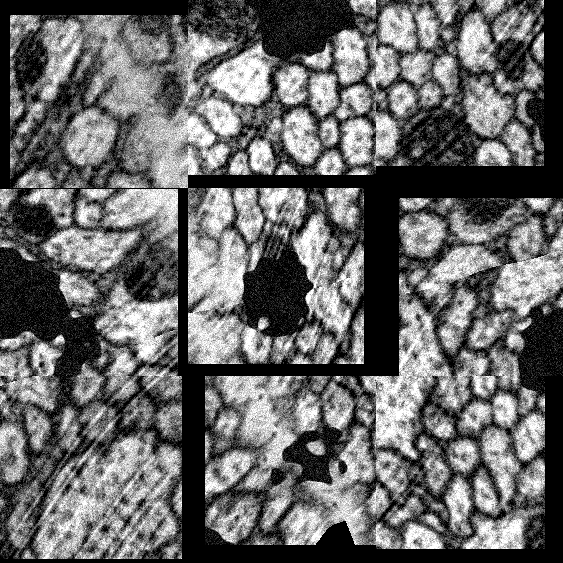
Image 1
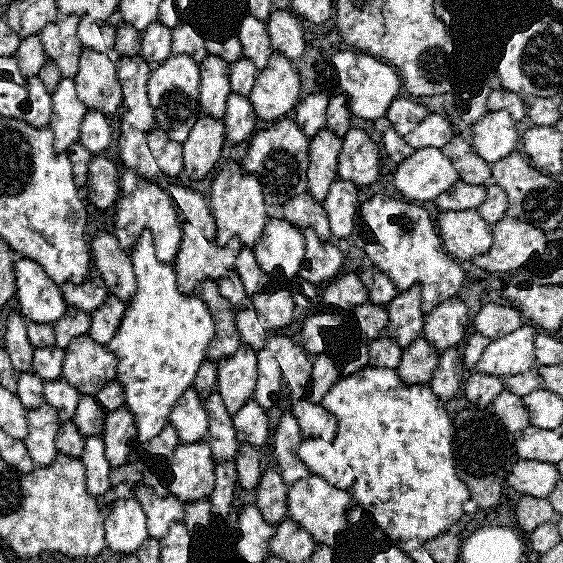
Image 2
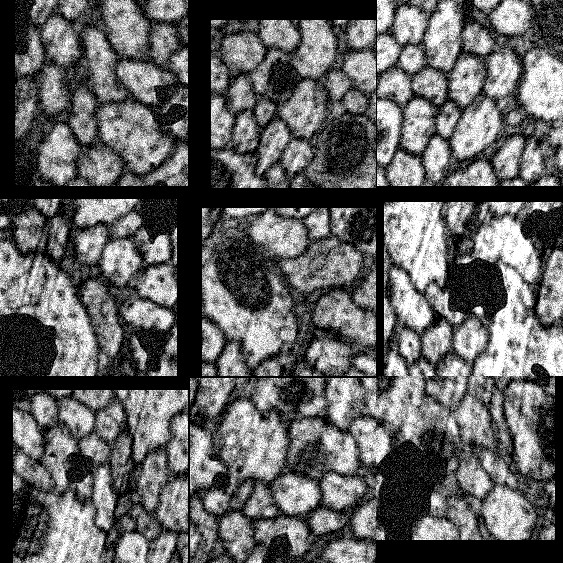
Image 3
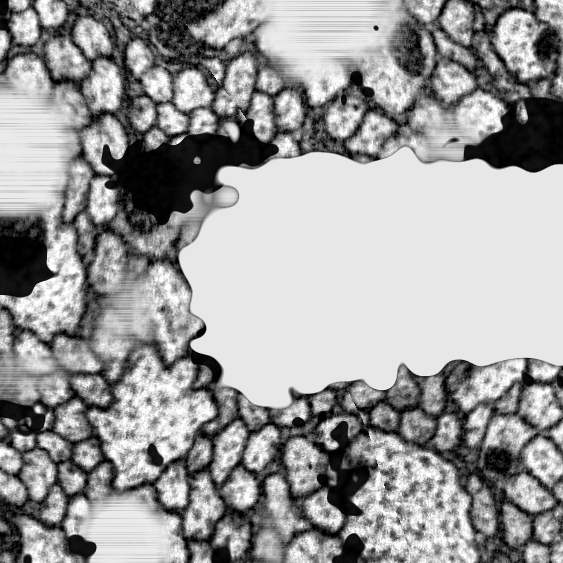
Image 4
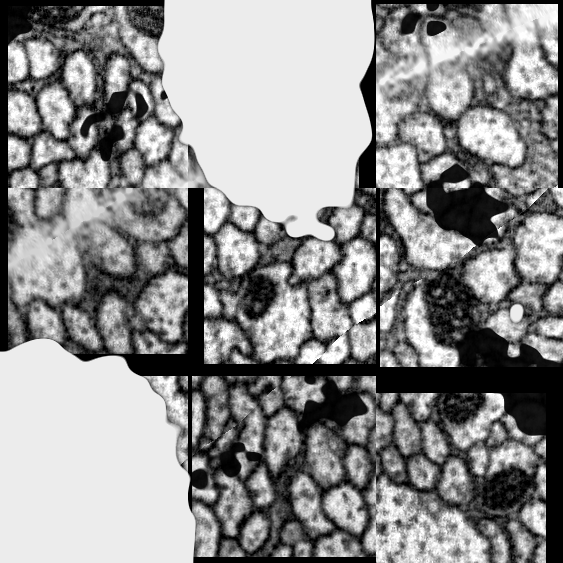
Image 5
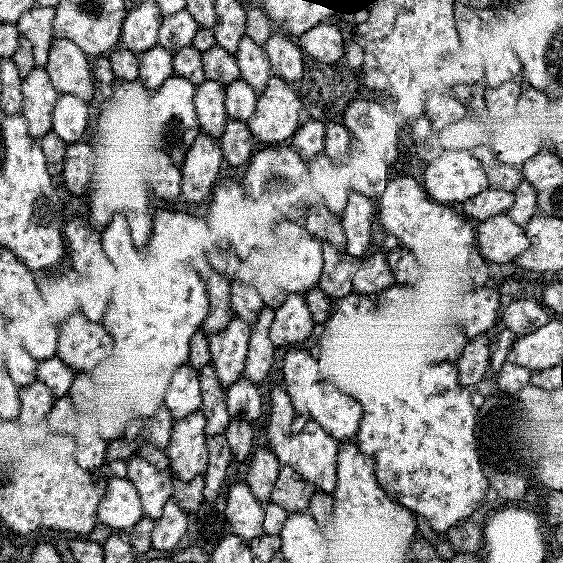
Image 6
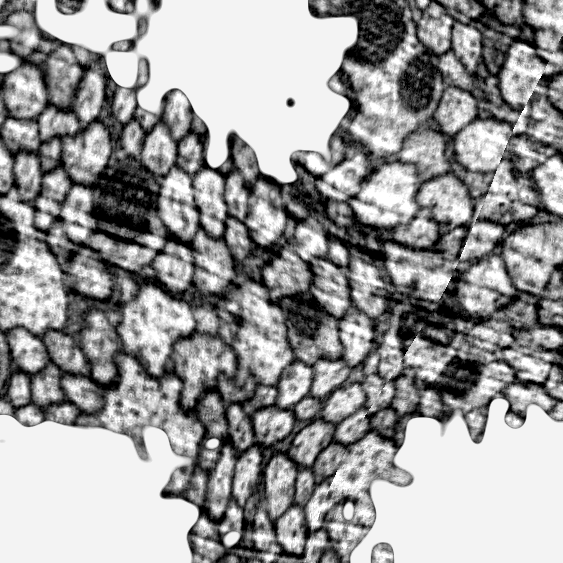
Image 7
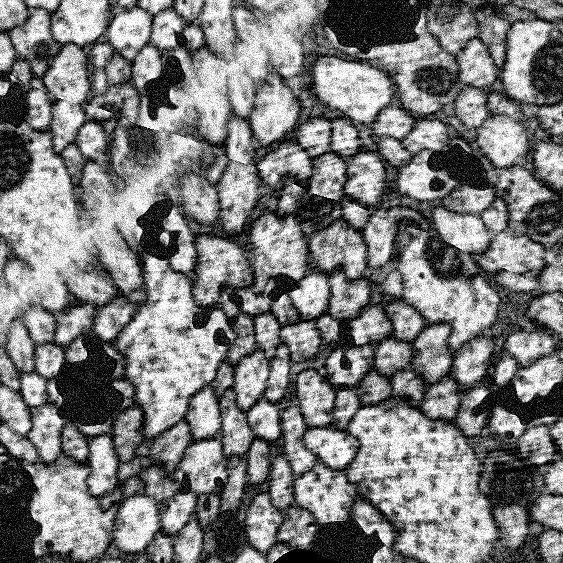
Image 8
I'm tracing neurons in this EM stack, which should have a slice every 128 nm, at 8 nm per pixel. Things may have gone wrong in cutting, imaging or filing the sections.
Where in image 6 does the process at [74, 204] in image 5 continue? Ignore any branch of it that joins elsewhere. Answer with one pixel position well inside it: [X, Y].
[70, 122]

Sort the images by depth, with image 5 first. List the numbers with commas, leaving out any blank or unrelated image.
5, 7, 4, 1, 3, 8, 2, 6

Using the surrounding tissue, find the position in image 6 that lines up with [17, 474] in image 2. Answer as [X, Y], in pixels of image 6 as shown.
[10, 466]

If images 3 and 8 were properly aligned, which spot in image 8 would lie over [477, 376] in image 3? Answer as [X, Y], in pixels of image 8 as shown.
[482, 16]

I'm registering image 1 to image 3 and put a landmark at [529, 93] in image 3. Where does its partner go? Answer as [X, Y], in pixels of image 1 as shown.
[257, 86]

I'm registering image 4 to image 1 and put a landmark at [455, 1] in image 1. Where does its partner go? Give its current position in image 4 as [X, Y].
[128, 34]

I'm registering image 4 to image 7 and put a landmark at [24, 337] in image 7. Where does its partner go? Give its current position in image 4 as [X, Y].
[31, 354]

